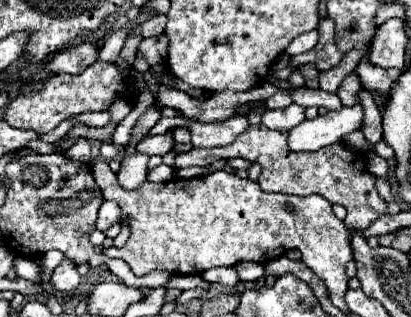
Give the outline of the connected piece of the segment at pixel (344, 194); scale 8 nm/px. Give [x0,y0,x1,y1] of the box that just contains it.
[176,124,386,230]

